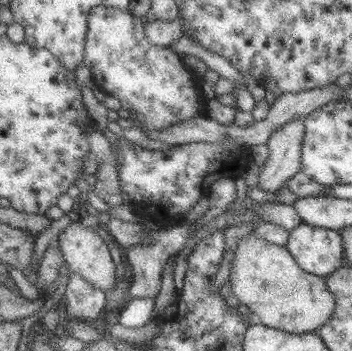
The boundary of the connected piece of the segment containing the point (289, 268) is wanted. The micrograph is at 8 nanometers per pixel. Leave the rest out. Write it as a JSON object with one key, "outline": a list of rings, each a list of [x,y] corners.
{"outline":[[[254,229],[238,242],[229,280],[232,283],[230,300],[250,309],[252,323],[286,333],[318,332],[336,309],[326,277],[304,271],[286,246],[264,241],[254,234]]]}

